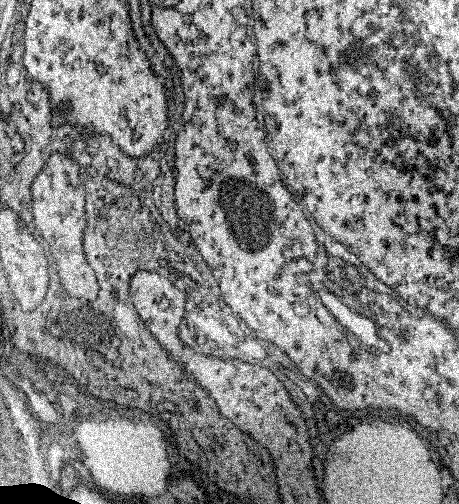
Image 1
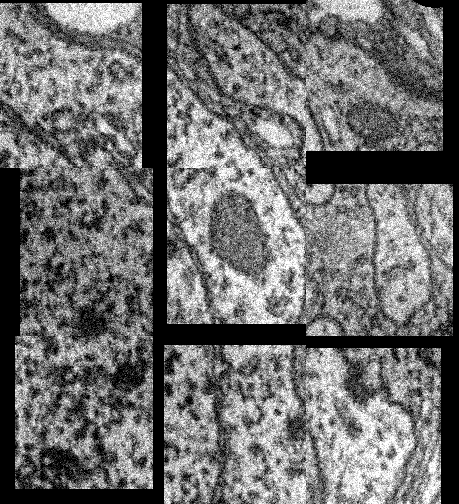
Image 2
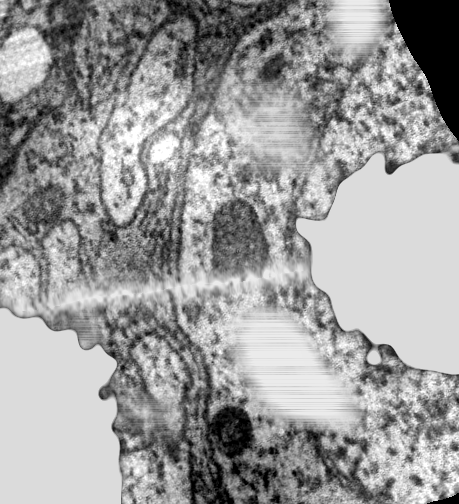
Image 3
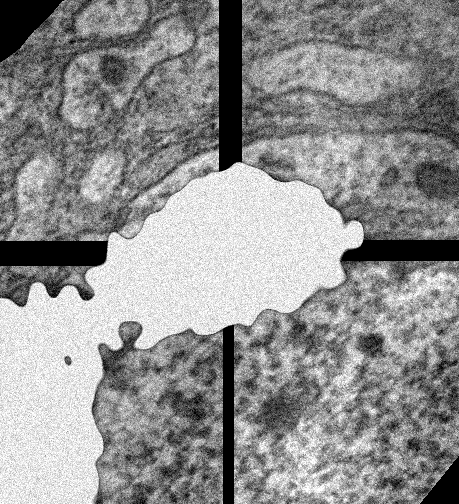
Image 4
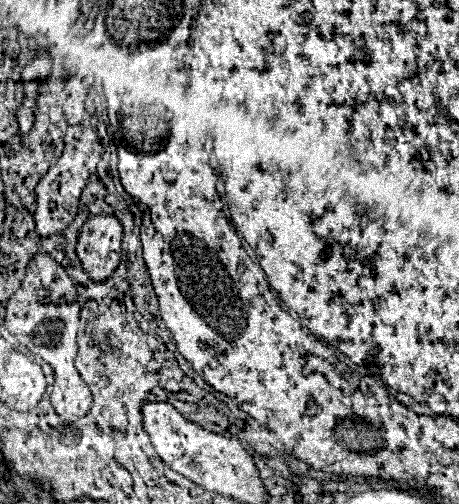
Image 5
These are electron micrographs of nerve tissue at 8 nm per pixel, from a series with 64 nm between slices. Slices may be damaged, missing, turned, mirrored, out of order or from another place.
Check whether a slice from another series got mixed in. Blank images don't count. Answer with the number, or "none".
none

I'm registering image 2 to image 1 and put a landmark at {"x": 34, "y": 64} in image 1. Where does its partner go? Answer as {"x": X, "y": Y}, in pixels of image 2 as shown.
{"x": 408, "y": 416}

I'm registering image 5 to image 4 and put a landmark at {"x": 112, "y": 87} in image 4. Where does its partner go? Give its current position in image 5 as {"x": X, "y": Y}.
{"x": 56, "y": 318}

